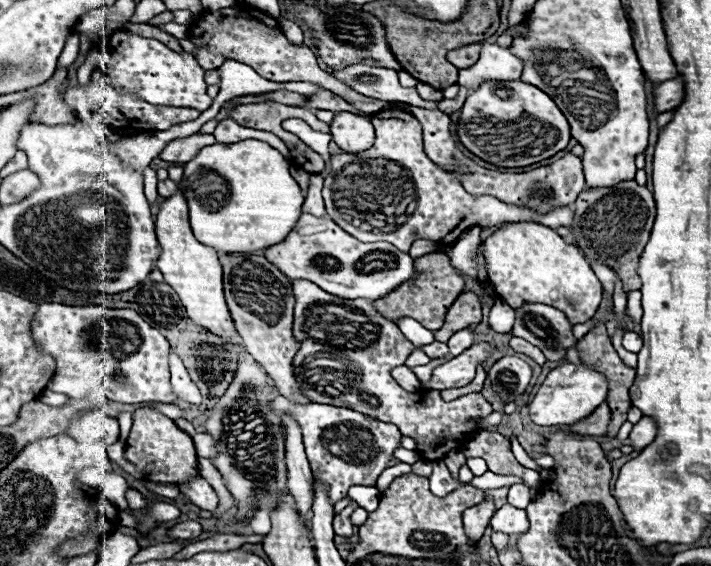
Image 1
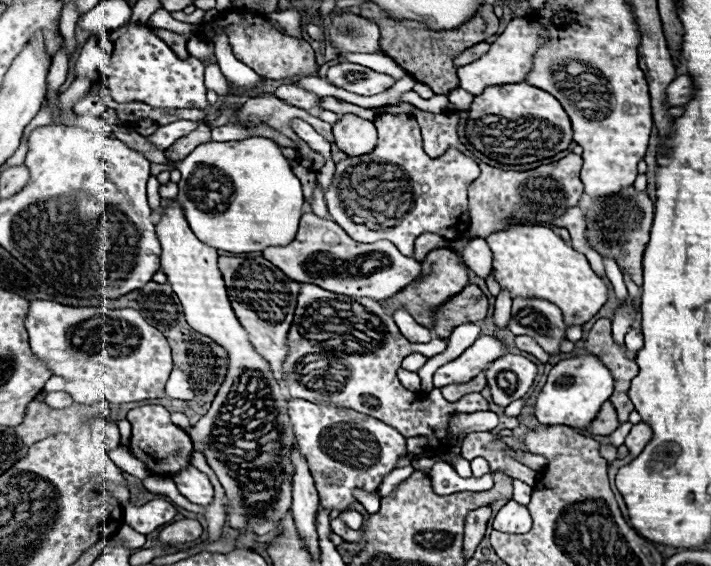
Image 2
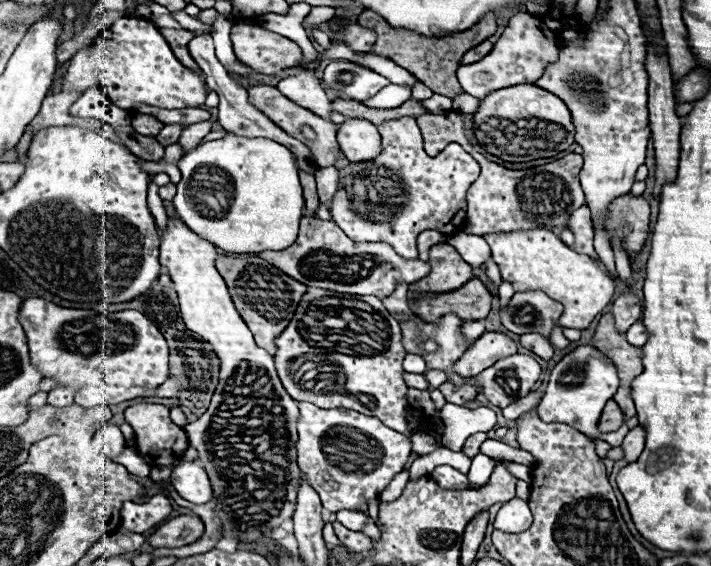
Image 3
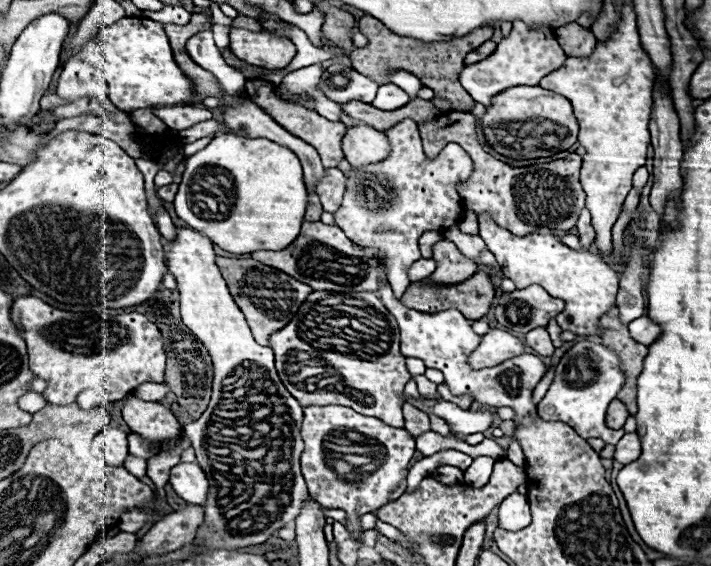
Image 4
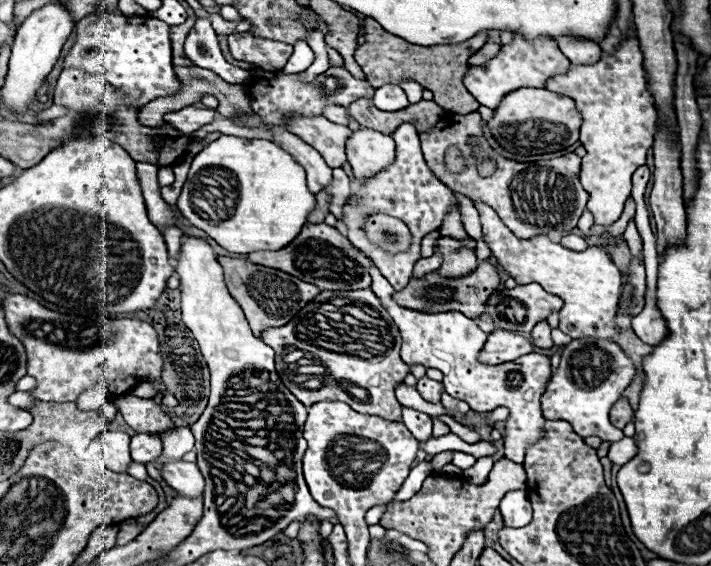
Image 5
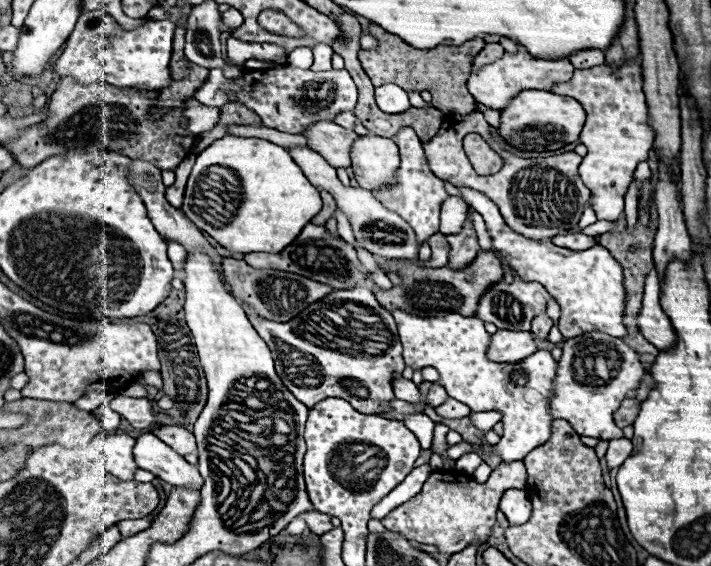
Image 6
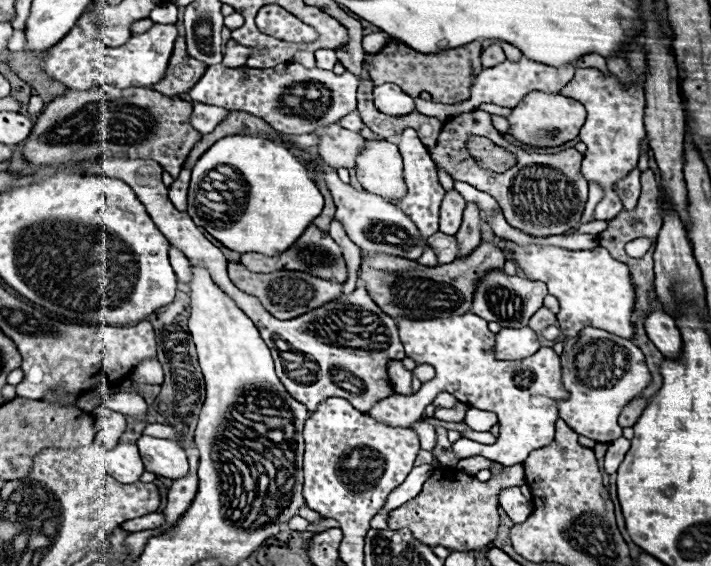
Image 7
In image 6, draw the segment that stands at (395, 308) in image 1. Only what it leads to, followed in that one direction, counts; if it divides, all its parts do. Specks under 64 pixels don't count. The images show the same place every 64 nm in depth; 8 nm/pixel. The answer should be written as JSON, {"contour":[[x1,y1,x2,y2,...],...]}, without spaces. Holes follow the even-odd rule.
{"contour":[[466,220,460,234,448,236,448,246,452,248,452,256,448,256,448,268,464,268,464,264,472,264,478,252,478,240,472,228,472,222]]}

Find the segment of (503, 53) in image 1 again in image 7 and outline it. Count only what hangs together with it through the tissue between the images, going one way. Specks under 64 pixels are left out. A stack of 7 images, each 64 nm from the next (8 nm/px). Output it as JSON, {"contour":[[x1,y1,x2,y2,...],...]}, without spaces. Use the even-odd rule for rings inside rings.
{"contour":[[522,56,518,62,504,60,502,64,496,64,492,68,482,68,480,74,474,80,474,84,472,84,472,96,470,96,468,102,462,102,460,106,458,104,456,106,446,106,446,104,434,103,431,100,426,101,416,98,416,110,421,114,436,116,438,120,446,122,448,116,456,116,458,112,472,112,480,104,496,104,496,106,504,106,504,108,514,108,532,90,558,94,560,88,564,88,564,84,568,84,572,80,572,76,574,76,574,66,556,68,556,66,548,66,548,64,538,64,538,62,528,60,526,56]]}

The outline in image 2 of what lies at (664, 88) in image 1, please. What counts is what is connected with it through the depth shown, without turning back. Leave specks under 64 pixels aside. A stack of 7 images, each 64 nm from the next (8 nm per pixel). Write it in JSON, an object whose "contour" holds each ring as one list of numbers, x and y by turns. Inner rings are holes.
{"contour":[[682,74,676,80,672,80,672,84,668,84,668,88,666,88,666,106,668,108,684,106,692,98,692,94,694,94,694,88,692,88,690,76]]}

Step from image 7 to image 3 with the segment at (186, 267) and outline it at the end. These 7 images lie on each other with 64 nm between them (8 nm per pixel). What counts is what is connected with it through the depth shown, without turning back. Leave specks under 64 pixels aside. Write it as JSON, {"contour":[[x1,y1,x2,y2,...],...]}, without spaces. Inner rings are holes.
{"contour":[[154,182,148,184,148,206,150,206,152,216,156,218,156,226,158,226,160,230,164,230,168,216,166,216,166,210,164,210,164,206,162,206,162,200,160,200,160,196,158,196,158,186,156,186]]}

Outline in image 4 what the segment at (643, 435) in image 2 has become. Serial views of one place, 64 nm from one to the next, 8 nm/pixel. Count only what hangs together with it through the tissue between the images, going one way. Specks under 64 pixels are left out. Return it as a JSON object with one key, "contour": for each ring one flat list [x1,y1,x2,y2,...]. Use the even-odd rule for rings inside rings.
{"contour":[[630,432,616,444,616,458,614,460,622,462,622,464,628,464,632,460,638,460,640,452,642,452,640,436,638,436,638,432]]}

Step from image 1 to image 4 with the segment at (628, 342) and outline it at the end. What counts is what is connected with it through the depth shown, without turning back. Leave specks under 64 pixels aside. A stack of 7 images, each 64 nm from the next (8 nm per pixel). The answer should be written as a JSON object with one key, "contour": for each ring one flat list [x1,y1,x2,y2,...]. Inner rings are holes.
{"contour":[[646,314,640,316,638,320,632,320,632,322,628,324,628,330,630,330,630,336,632,336,638,344,644,344,644,346,652,344,652,342,658,338,658,334,660,334,660,328,658,328,656,324,652,324,652,320,650,320]]}

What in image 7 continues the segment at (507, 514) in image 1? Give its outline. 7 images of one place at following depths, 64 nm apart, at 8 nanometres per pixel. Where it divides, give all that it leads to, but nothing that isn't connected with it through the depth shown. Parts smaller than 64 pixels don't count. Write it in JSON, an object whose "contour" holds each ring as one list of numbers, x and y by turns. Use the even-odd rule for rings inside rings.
{"contour":[[520,488,502,490,500,506,514,524,522,524,526,520,526,516,530,514,530,500,520,492]]}

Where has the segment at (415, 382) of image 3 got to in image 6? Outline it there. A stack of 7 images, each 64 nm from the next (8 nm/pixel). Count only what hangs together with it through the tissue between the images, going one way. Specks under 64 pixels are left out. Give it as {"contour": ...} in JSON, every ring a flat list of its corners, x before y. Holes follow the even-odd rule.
{"contour":[[432,382,432,388,430,388,428,394,426,394,426,402,428,402,430,406,440,406,440,404,444,404,446,398,448,398,448,394,444,392,444,388,440,388,440,384,434,384,434,382]]}

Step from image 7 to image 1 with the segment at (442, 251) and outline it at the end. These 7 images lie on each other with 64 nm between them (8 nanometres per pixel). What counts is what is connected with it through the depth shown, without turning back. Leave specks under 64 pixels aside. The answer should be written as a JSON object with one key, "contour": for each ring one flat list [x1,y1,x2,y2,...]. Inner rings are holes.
{"contour":[[302,214,288,238,276,246,270,246,264,256,284,274,296,274,296,278,310,280,328,294,344,300,376,300,400,286,404,280,412,278,414,274,414,260,390,242,360,242,354,236,348,236,330,218,318,218,312,214],[382,248,390,248,390,252,384,252],[374,252,384,254,386,266,382,270,372,270,366,274,366,264,370,262,370,256]]}

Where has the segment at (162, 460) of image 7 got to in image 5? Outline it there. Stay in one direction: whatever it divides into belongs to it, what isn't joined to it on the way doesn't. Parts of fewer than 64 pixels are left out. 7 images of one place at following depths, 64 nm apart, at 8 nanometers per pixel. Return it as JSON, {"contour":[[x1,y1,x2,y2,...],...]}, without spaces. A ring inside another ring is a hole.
{"contour":[[136,434,130,442,130,452,132,460,148,464,156,460,162,454,162,442,160,436,150,436,150,434],[176,460,162,466,164,480,182,496,200,498,204,492,204,476,194,462]]}

